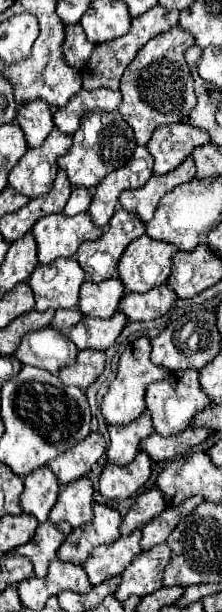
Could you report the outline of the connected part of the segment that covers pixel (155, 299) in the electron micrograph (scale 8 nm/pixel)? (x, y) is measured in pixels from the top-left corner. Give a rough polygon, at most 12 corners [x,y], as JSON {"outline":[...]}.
{"outline":[[167,284],[127,292],[119,310],[131,322],[163,316],[177,294]]}

